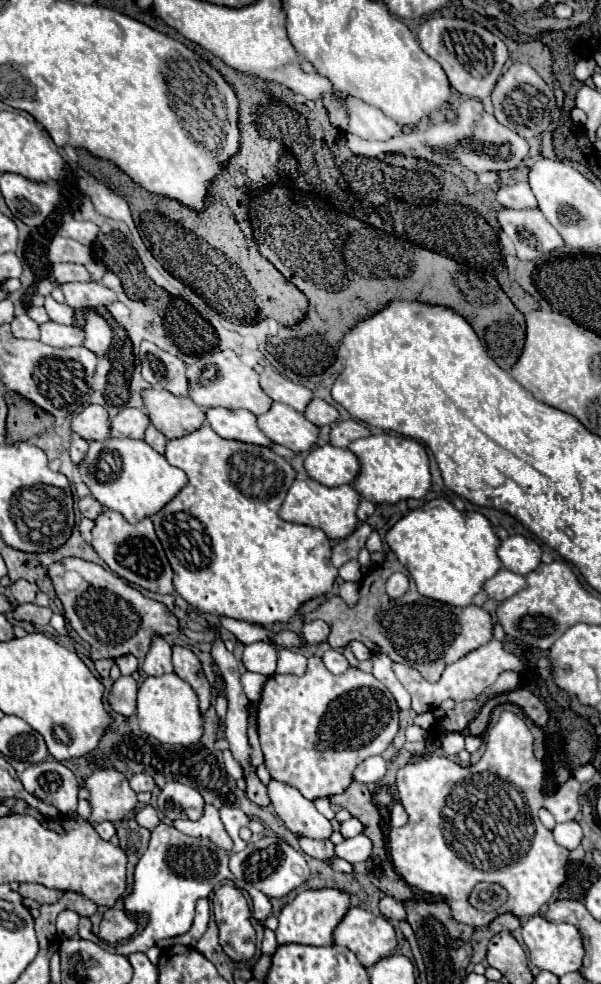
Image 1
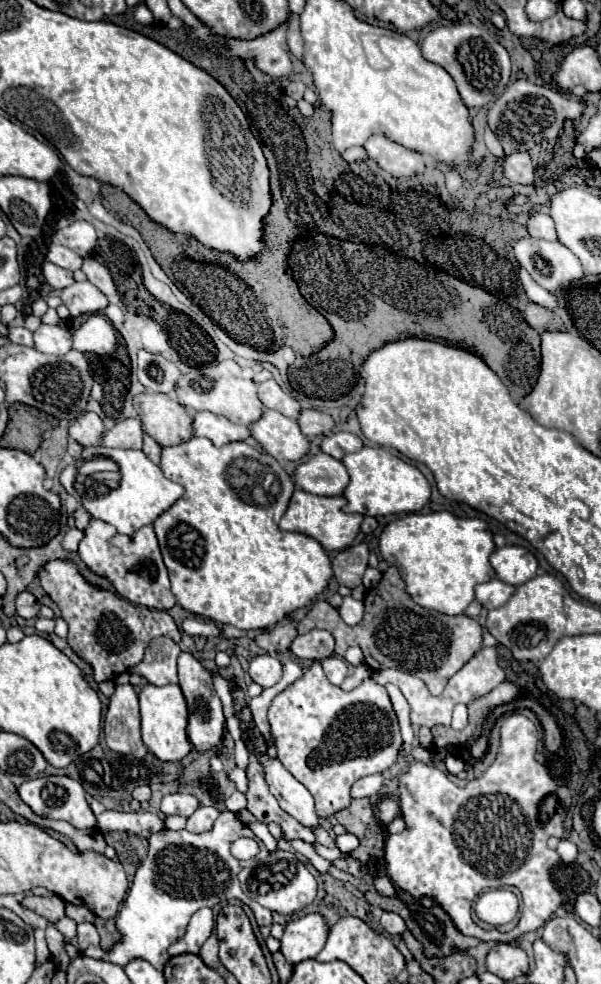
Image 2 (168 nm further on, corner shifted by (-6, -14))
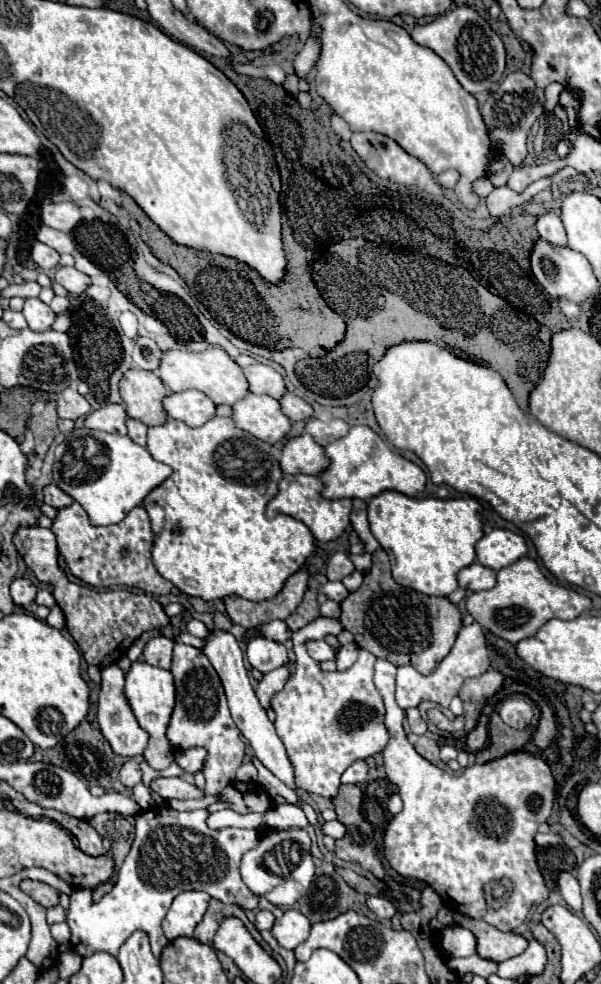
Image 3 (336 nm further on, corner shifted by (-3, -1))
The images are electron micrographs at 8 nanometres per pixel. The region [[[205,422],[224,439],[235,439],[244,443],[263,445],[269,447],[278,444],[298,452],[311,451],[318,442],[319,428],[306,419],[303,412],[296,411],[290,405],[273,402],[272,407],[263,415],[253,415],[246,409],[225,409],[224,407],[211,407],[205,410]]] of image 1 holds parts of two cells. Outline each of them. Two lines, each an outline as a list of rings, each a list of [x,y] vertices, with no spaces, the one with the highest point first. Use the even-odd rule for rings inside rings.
[[[273,402],[266,413],[257,416],[257,425],[271,444],[283,445],[295,454],[311,451],[318,442],[318,426],[310,423],[303,412],[284,403]]]
[[[211,407],[205,410],[205,422],[224,439],[235,439],[254,445],[271,445],[268,437],[264,436],[257,425],[257,415],[246,409],[225,409]]]

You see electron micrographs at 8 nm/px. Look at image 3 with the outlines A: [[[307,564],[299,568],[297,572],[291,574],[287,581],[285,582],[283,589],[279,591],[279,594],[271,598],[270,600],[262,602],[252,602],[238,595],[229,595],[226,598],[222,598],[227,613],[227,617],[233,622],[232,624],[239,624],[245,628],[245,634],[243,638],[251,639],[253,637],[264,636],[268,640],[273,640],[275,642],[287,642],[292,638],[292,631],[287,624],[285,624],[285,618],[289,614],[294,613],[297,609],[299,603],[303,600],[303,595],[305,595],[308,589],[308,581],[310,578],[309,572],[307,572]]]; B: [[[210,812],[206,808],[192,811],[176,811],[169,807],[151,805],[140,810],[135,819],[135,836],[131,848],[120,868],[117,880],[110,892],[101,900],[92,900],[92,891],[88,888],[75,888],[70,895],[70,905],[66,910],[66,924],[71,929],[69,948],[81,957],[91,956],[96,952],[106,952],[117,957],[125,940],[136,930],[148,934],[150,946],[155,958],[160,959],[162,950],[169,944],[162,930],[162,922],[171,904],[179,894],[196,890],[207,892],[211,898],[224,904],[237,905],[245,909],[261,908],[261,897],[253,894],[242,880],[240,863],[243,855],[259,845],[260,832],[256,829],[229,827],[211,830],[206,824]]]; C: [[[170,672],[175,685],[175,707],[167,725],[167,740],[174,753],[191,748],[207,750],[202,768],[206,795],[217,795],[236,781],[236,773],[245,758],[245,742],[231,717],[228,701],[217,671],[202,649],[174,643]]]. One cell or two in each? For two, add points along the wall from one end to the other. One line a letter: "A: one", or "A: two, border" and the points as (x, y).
A: two, border (283, 621), (281, 619), (270, 619), (262, 621), (253, 628), (246, 629)
B: one
C: one

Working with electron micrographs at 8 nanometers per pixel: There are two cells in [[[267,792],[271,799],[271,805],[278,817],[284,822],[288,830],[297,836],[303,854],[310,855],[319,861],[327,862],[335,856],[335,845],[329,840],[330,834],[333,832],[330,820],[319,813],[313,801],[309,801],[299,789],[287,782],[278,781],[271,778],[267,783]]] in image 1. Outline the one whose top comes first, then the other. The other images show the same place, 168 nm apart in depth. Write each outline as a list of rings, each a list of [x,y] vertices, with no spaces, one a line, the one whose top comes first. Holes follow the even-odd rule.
[[[271,778],[267,783],[267,792],[272,808],[294,835],[329,839],[333,832],[330,820],[319,813],[314,802],[304,797],[297,787]]]
[[[298,835],[297,841],[300,844],[303,854],[310,855],[310,857],[316,858],[319,861],[327,862],[327,859],[335,856],[335,845],[329,839],[318,840]]]

